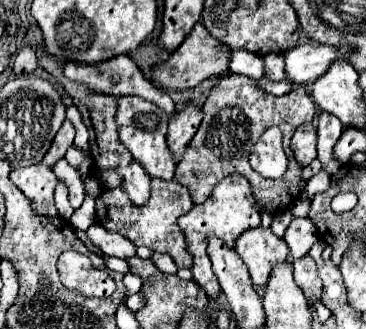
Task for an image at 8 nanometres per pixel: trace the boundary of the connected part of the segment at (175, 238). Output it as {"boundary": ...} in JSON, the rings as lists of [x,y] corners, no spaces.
{"boundary":[[[152,179],[152,197],[144,207],[136,207],[128,195],[122,189],[102,191],[102,195],[96,199],[96,221],[104,225],[108,231],[116,231],[124,237],[128,237],[136,247],[144,245],[150,247],[156,253],[166,253],[174,259],[178,269],[192,267],[192,255],[186,251],[184,235],[178,227],[178,217],[188,213],[192,209],[192,197],[188,193],[188,187],[180,185],[178,181],[162,181]]]}

